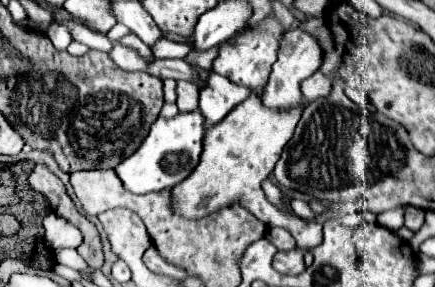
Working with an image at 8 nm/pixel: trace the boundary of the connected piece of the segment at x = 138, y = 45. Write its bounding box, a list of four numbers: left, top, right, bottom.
[119,34,151,60]

